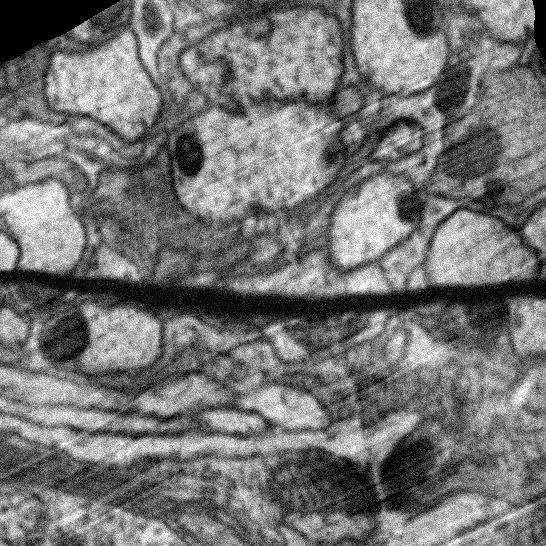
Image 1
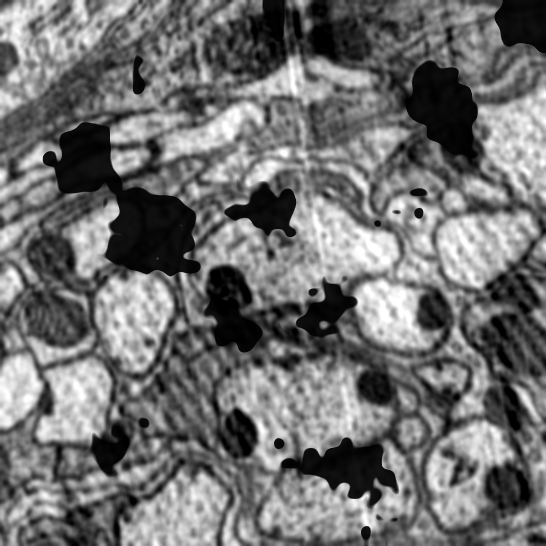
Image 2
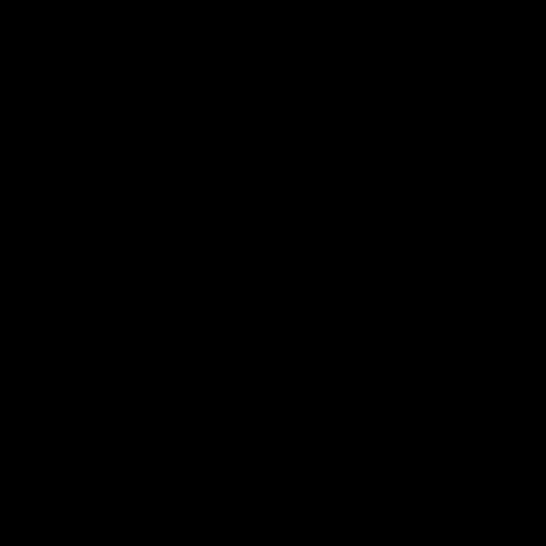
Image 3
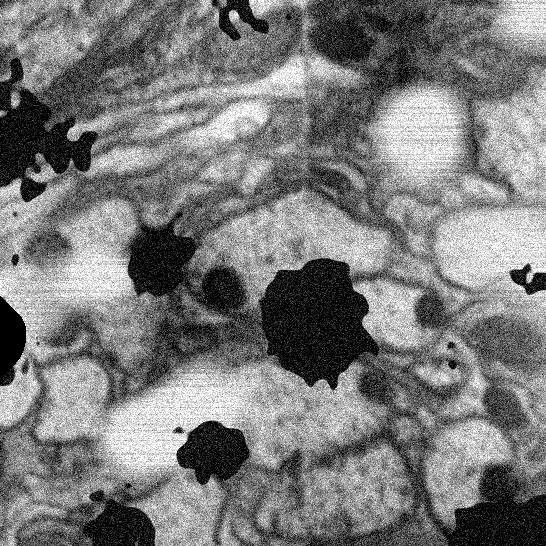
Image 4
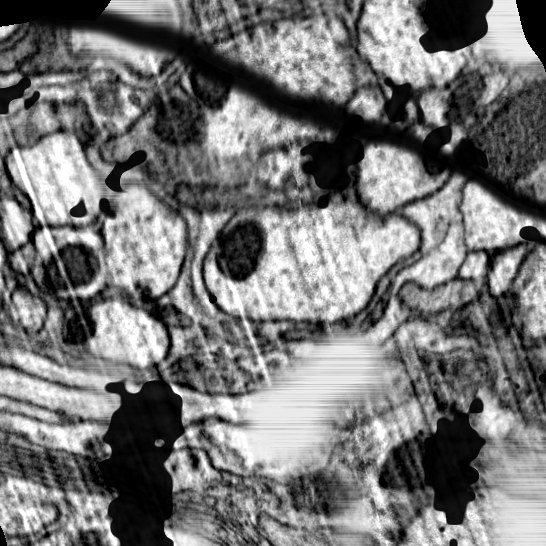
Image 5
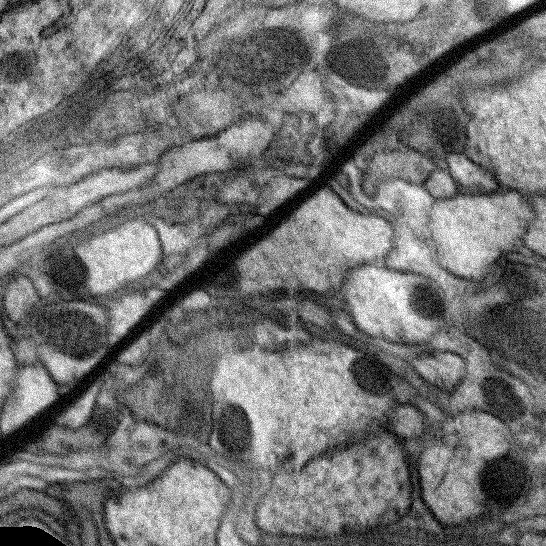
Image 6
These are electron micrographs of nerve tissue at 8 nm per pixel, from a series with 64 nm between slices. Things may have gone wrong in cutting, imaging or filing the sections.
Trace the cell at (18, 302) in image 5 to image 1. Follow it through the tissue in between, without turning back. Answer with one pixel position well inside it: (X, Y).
(10, 329)

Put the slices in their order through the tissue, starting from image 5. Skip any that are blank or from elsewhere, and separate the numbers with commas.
5, 6, 2, 4, 1

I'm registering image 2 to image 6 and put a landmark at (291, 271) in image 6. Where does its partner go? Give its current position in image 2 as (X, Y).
(304, 287)

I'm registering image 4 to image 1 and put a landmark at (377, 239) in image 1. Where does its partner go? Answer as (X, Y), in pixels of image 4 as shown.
(388, 294)

